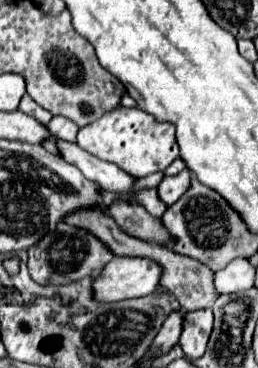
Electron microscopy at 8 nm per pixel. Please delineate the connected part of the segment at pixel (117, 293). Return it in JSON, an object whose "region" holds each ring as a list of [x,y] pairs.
{"region":[[[114,256],[92,282],[96,302],[120,302],[148,296],[156,290],[160,266],[148,258]]]}

